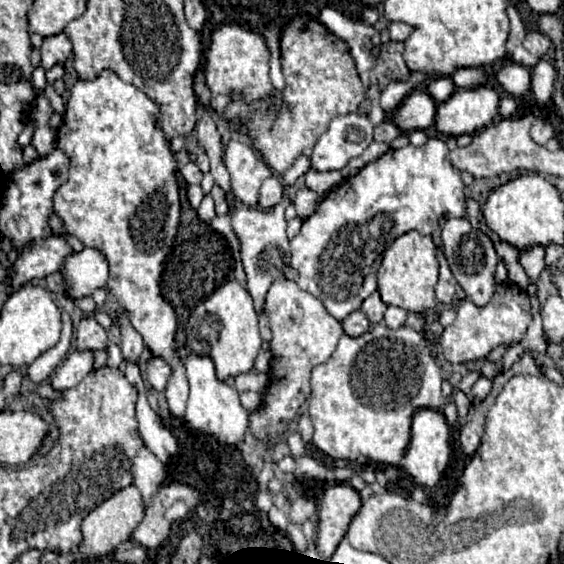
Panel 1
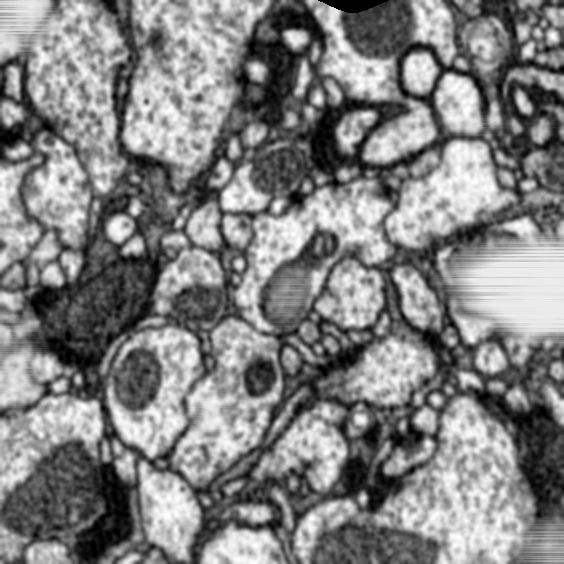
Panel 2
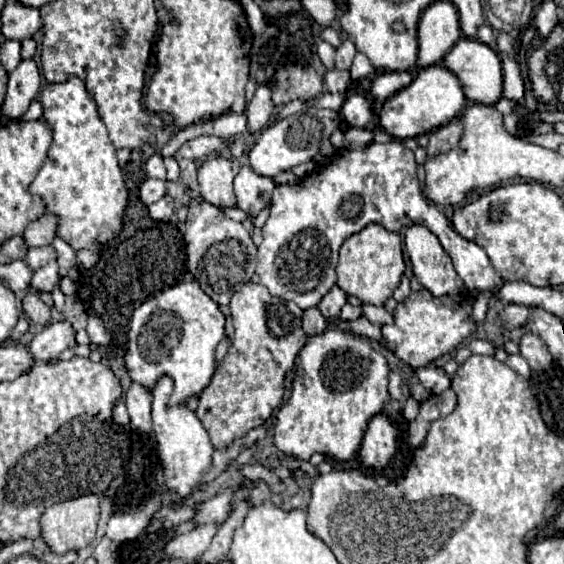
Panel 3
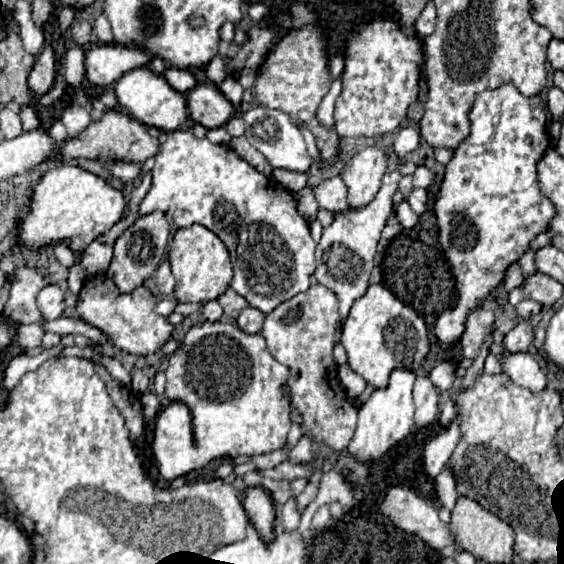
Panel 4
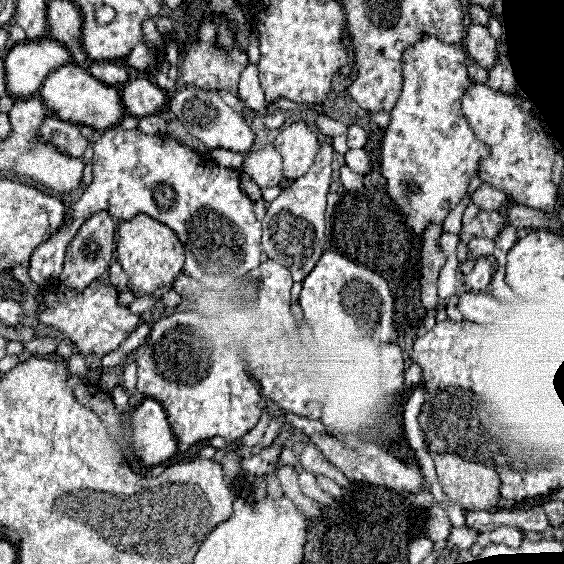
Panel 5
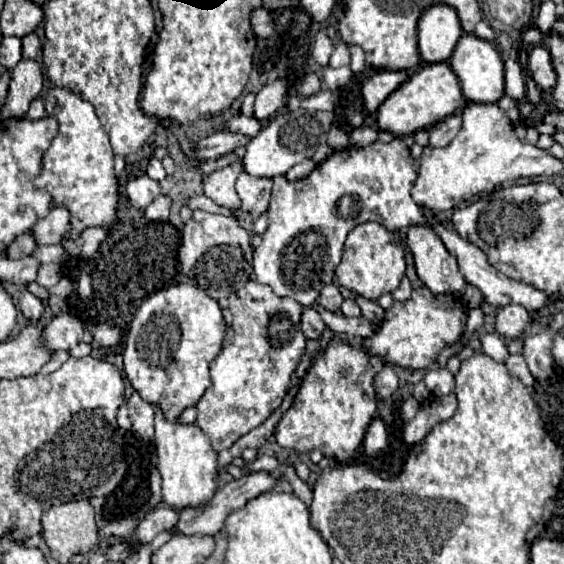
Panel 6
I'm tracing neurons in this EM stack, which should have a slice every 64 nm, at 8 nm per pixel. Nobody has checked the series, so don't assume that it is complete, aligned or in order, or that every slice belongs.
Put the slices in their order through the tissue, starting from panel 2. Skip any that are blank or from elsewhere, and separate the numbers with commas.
2, 6, 3, 5, 4, 1

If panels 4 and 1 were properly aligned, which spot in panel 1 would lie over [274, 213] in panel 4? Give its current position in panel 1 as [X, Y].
[337, 216]

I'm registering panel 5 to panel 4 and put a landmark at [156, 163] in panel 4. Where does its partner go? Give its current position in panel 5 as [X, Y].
[92, 161]

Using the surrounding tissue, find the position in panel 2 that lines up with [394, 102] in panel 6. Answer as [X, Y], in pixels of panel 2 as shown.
[374, 139]

